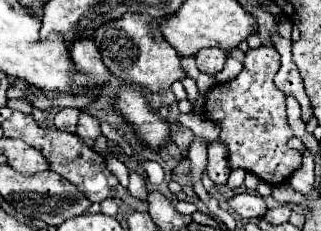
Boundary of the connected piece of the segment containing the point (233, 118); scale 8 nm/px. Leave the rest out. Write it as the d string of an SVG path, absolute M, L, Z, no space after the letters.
M273 46L251 48L245 54L241 74L225 84L215 84L205 94L203 116L221 126L219 140L227 146L229 166L253 172L263 182L273 186L285 184L291 174L301 166L303 154L287 146L293 130L285 114L283 92L275 86L273 78L279 70L279 52Z

